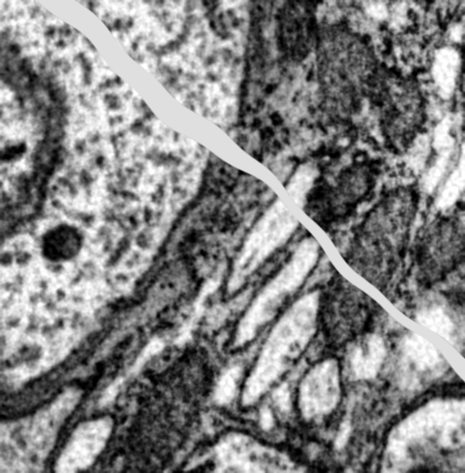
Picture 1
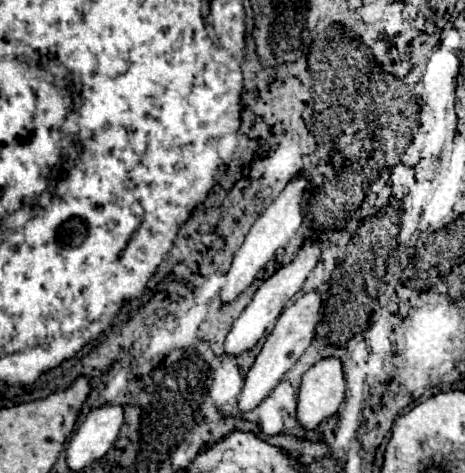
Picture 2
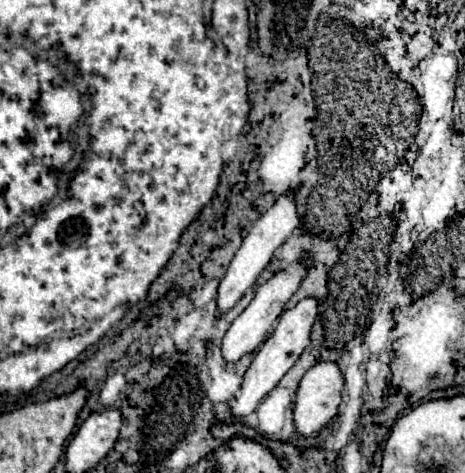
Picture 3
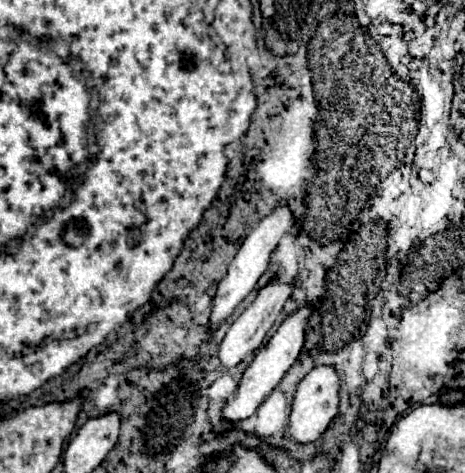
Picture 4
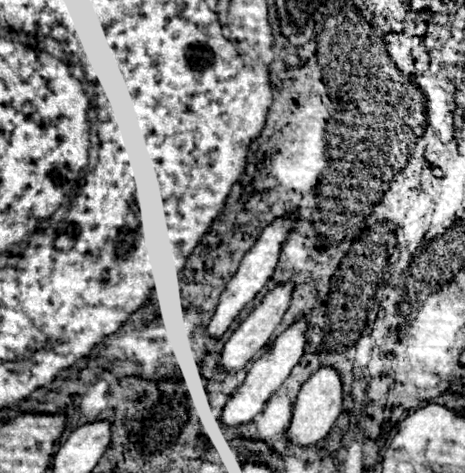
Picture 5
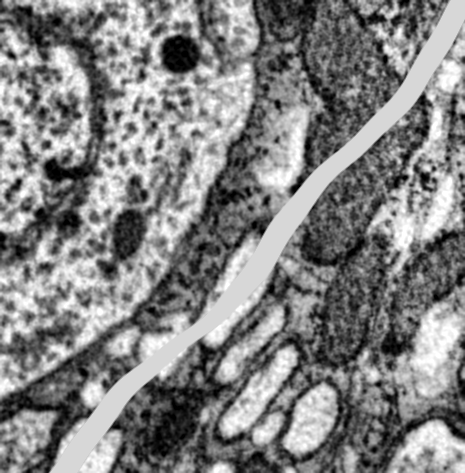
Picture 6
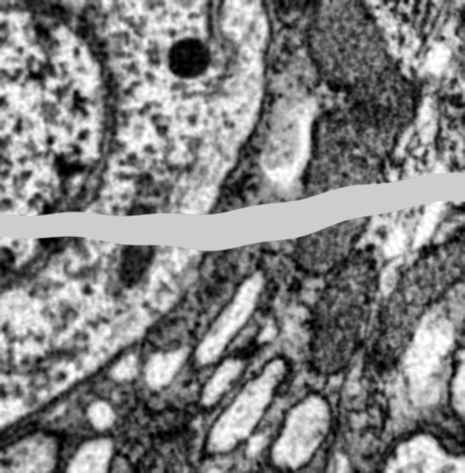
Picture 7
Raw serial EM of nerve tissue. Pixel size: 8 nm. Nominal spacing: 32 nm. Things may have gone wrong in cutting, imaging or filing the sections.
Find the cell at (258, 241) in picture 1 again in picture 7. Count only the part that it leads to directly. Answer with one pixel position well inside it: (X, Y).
(209, 352)

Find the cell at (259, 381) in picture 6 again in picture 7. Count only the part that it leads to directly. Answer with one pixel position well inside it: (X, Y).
(232, 428)

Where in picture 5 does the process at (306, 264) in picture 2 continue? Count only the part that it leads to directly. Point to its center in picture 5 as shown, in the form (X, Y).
(252, 335)

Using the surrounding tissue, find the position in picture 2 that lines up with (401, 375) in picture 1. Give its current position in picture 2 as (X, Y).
(406, 369)

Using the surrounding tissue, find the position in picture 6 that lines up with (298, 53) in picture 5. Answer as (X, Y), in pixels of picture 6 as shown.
(283, 53)

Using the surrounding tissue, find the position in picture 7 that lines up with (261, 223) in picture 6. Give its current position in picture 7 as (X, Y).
(270, 249)

